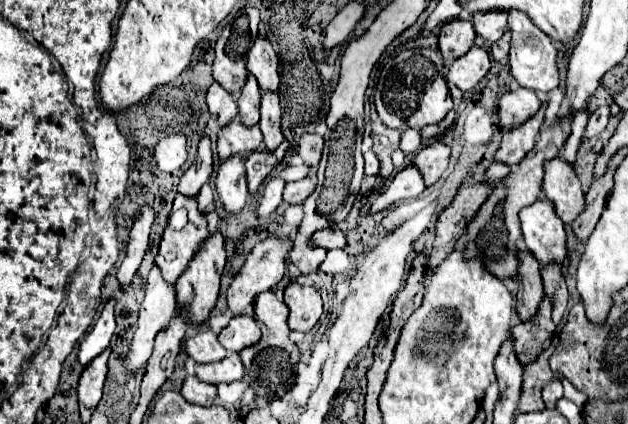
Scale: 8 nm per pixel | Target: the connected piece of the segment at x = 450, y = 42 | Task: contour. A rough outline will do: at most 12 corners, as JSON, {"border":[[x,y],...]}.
{"border":[[455,18],[441,26],[439,52],[455,60],[473,46],[473,24]]}

